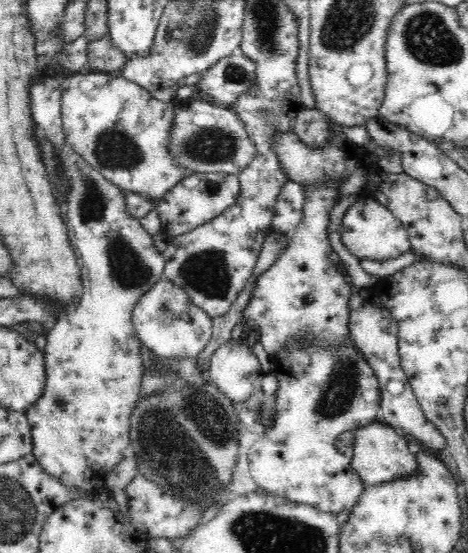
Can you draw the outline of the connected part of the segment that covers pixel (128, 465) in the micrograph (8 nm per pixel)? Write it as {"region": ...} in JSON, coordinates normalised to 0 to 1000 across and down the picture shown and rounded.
{"region":[[[284,825],[265,826],[263,834],[233,855],[229,863],[226,879],[244,906],[254,913],[254,924],[276,939],[276,915],[271,913],[269,881],[291,861],[291,830]]]}

